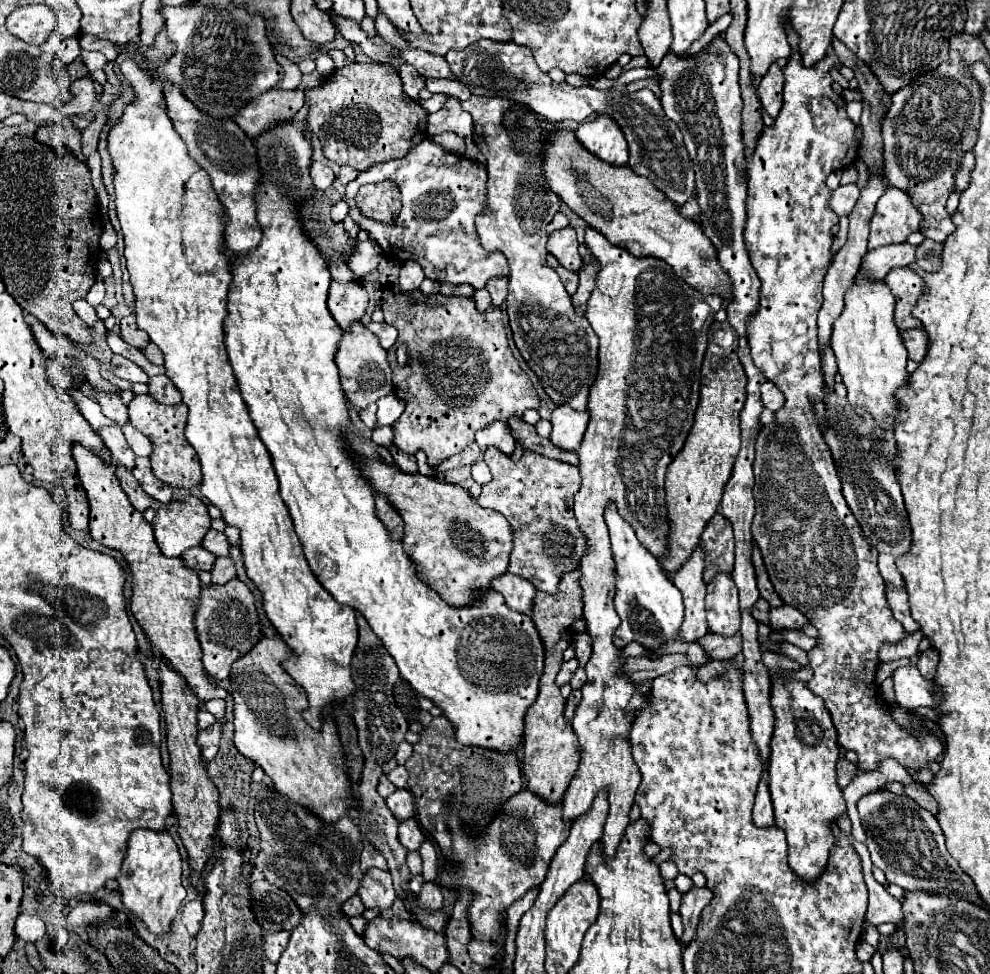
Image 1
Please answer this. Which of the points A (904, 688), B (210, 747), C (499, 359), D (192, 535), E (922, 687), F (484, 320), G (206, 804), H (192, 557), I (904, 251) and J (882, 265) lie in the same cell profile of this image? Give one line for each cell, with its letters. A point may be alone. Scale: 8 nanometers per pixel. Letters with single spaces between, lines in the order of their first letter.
A E
B
C F
D
G
H
I J

